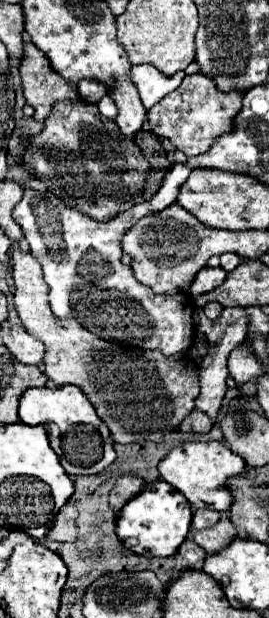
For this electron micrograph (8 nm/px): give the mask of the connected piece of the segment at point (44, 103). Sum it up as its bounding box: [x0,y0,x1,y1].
[21,43,79,123]

